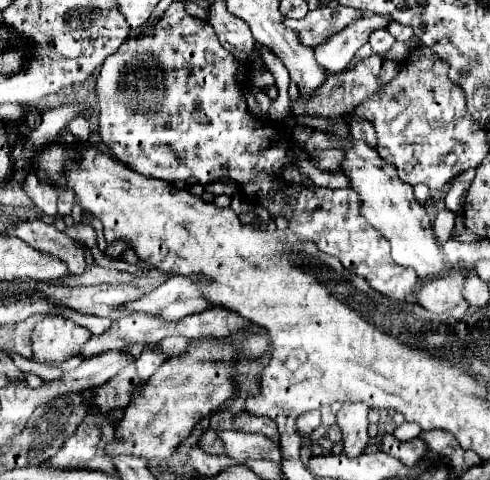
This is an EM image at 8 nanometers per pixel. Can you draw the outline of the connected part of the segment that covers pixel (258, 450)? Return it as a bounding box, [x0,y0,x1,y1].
[216,430,282,464]

